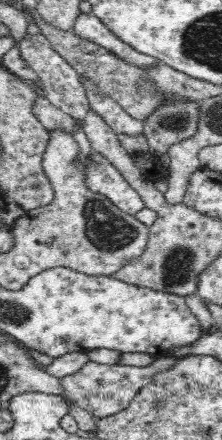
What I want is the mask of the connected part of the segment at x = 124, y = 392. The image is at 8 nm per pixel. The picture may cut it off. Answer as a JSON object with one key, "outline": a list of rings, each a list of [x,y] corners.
{"outline":[[[165,356],[156,358],[145,366],[120,366],[119,364],[100,364],[93,360],[87,360],[77,372],[71,375],[58,377],[61,385],[61,397],[66,399],[69,408],[79,408],[98,418],[115,415],[127,407],[139,393],[139,389],[155,379],[157,373],[169,371],[179,363],[177,356]]]}

